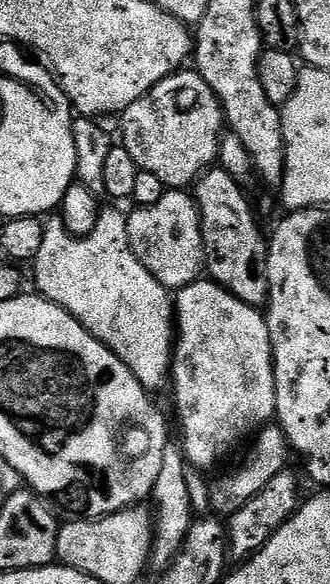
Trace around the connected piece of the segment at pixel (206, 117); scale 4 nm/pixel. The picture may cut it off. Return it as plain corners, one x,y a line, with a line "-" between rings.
179,70
161,80
148,94
144,94
144,98
132,102
132,106
128,106
128,110
120,116
121,143
128,150
128,154
132,154
138,169
148,174
156,174
156,178
160,178
160,182
164,182
170,190
189,189
217,161
218,147
224,133
222,103
197,70
186,71

